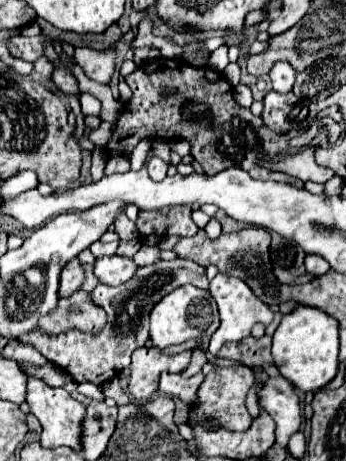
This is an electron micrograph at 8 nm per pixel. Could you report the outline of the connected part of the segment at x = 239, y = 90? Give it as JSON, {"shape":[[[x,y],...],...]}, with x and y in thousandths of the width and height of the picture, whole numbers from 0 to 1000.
{"shape":[[[697,180],[673,193],[673,210],[679,210],[679,219],[685,219],[697,232],[725,232],[725,223],[731,223],[725,193],[720,193],[714,184],[697,184]]]}

